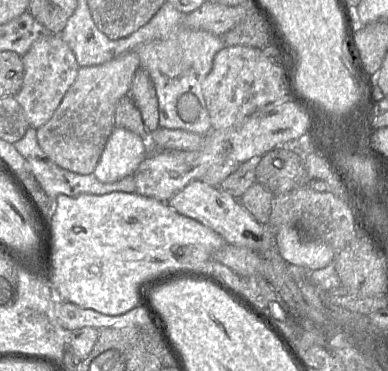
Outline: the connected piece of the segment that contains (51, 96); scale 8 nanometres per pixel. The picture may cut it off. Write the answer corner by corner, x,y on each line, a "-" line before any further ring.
48,34
37,39
22,56
22,61
23,83
14,97
23,108
29,126
37,130
52,117
74,83
80,66
73,51
59,34

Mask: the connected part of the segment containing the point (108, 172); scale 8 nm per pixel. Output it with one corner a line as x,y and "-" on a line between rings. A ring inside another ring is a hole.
114,127
93,174
102,183
113,183
133,175
147,156
147,137

